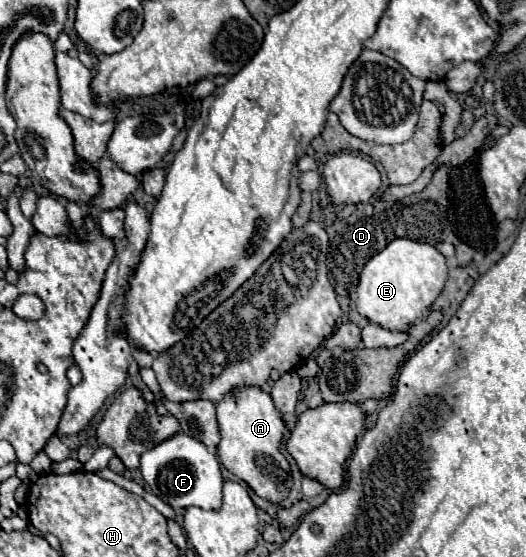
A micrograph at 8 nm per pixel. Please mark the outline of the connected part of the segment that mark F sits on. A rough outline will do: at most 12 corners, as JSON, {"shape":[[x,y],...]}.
{"shape":[[176,432],[140,456],[152,492],[172,508],[216,510],[216,454]]}

